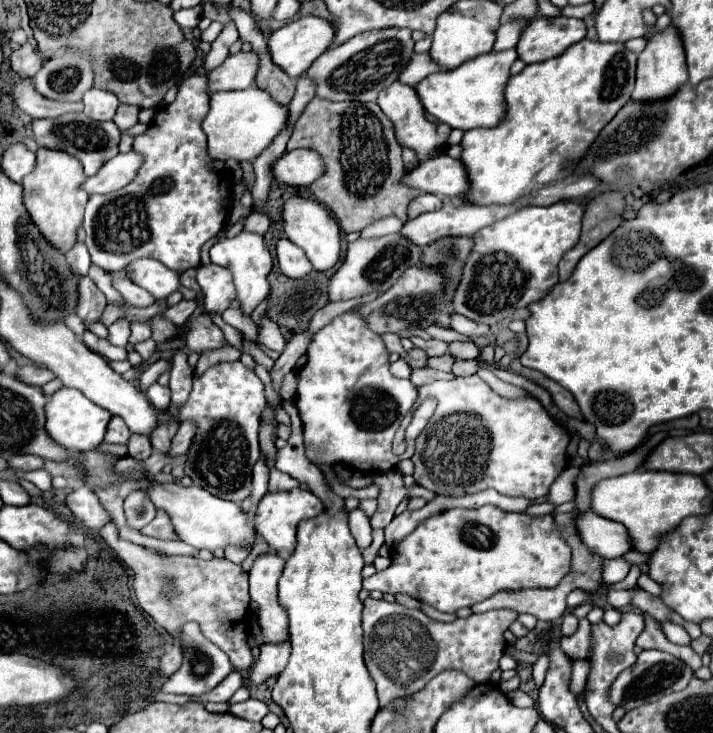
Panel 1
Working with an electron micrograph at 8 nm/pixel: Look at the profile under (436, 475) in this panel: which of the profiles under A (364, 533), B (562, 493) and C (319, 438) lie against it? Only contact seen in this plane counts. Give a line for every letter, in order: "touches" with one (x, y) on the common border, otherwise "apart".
A: apart
B: touches (555, 479)
C: touches (417, 395)

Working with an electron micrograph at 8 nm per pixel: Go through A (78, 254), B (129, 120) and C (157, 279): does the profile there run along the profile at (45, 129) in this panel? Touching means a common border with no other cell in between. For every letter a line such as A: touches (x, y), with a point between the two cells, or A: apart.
A: apart
B: touches (117, 125)
C: apart

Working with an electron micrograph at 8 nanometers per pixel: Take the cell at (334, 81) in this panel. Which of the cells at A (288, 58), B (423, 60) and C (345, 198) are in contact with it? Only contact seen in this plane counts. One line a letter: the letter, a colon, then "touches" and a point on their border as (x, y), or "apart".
A: touches (313, 61)
B: touches (404, 66)
C: touches (344, 100)

